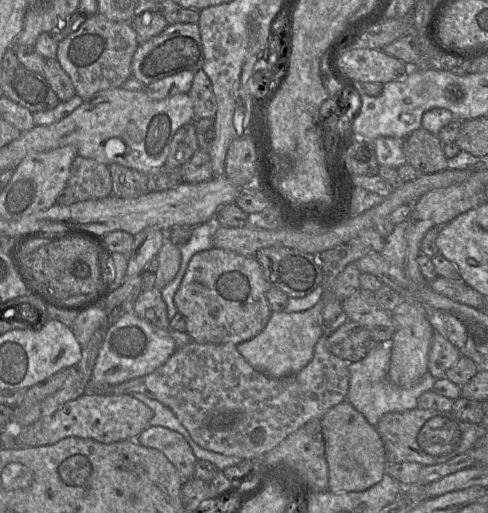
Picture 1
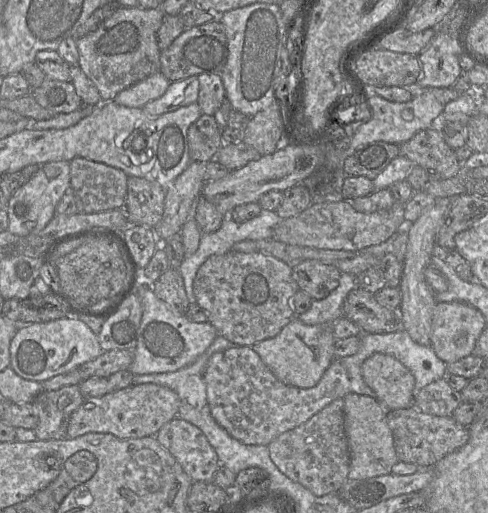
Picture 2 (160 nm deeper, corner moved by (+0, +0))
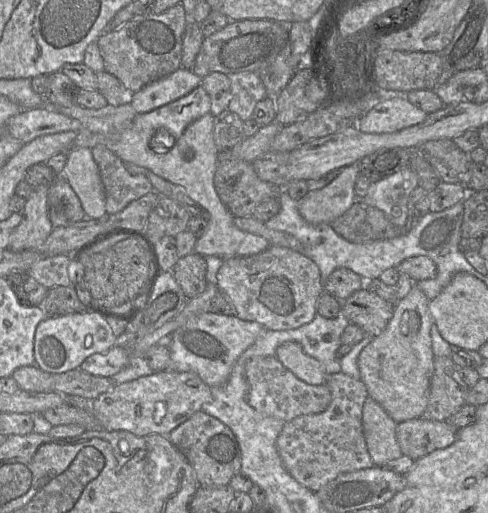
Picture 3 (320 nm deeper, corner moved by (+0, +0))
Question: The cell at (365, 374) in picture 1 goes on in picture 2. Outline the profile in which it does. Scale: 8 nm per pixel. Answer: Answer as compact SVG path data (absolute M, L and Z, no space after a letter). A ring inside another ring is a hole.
M403 329L383 334L362 334L358 352L352 356L339 358L339 362L345 367L350 380L350 392L376 398L376 394L364 382L361 373L363 362L374 353L391 355L409 369L415 379L413 389L414 399L423 387L431 382L444 378L447 372L446 363L437 357L431 345L423 346L417 344Z

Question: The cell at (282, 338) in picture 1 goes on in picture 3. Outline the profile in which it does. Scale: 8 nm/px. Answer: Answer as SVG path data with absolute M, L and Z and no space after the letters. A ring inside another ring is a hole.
M285 342L277 350L275 357L298 379L310 385L326 384L328 375L324 366L307 355L296 342Z

